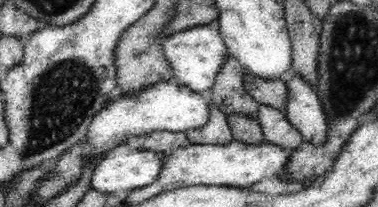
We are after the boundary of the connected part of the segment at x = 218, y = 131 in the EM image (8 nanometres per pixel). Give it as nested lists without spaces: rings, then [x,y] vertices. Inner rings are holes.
[[[211,102],[210,111],[210,119],[203,128],[188,130],[185,133],[190,144],[227,144],[233,141],[231,128],[227,122],[228,116],[217,110]]]

